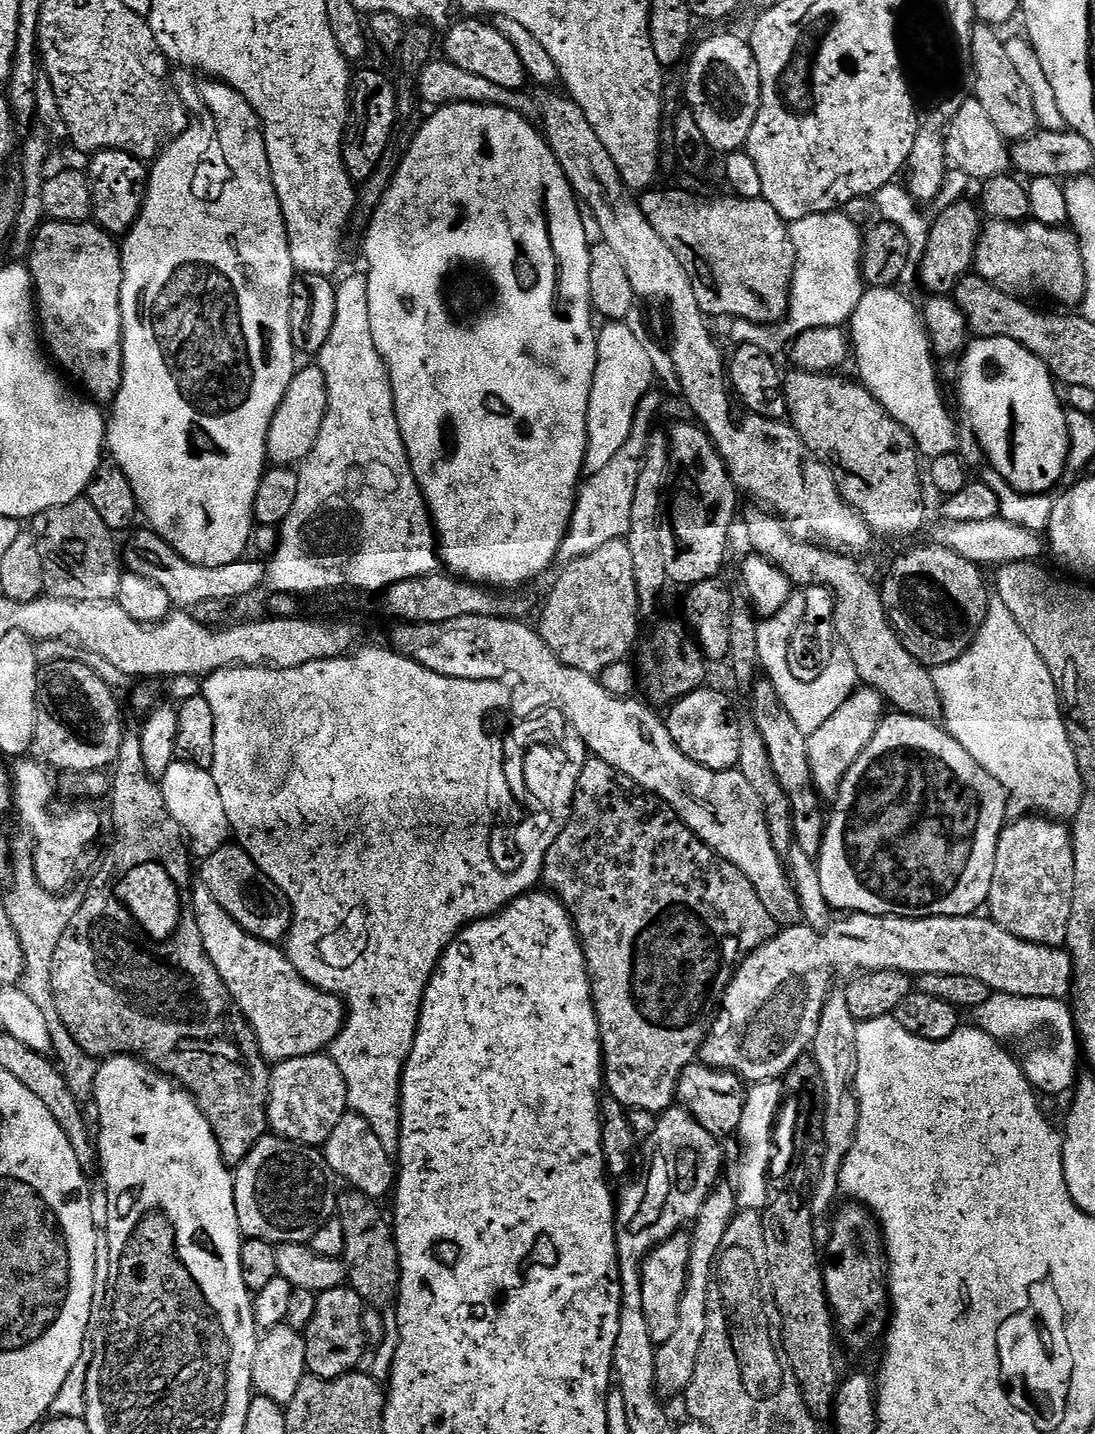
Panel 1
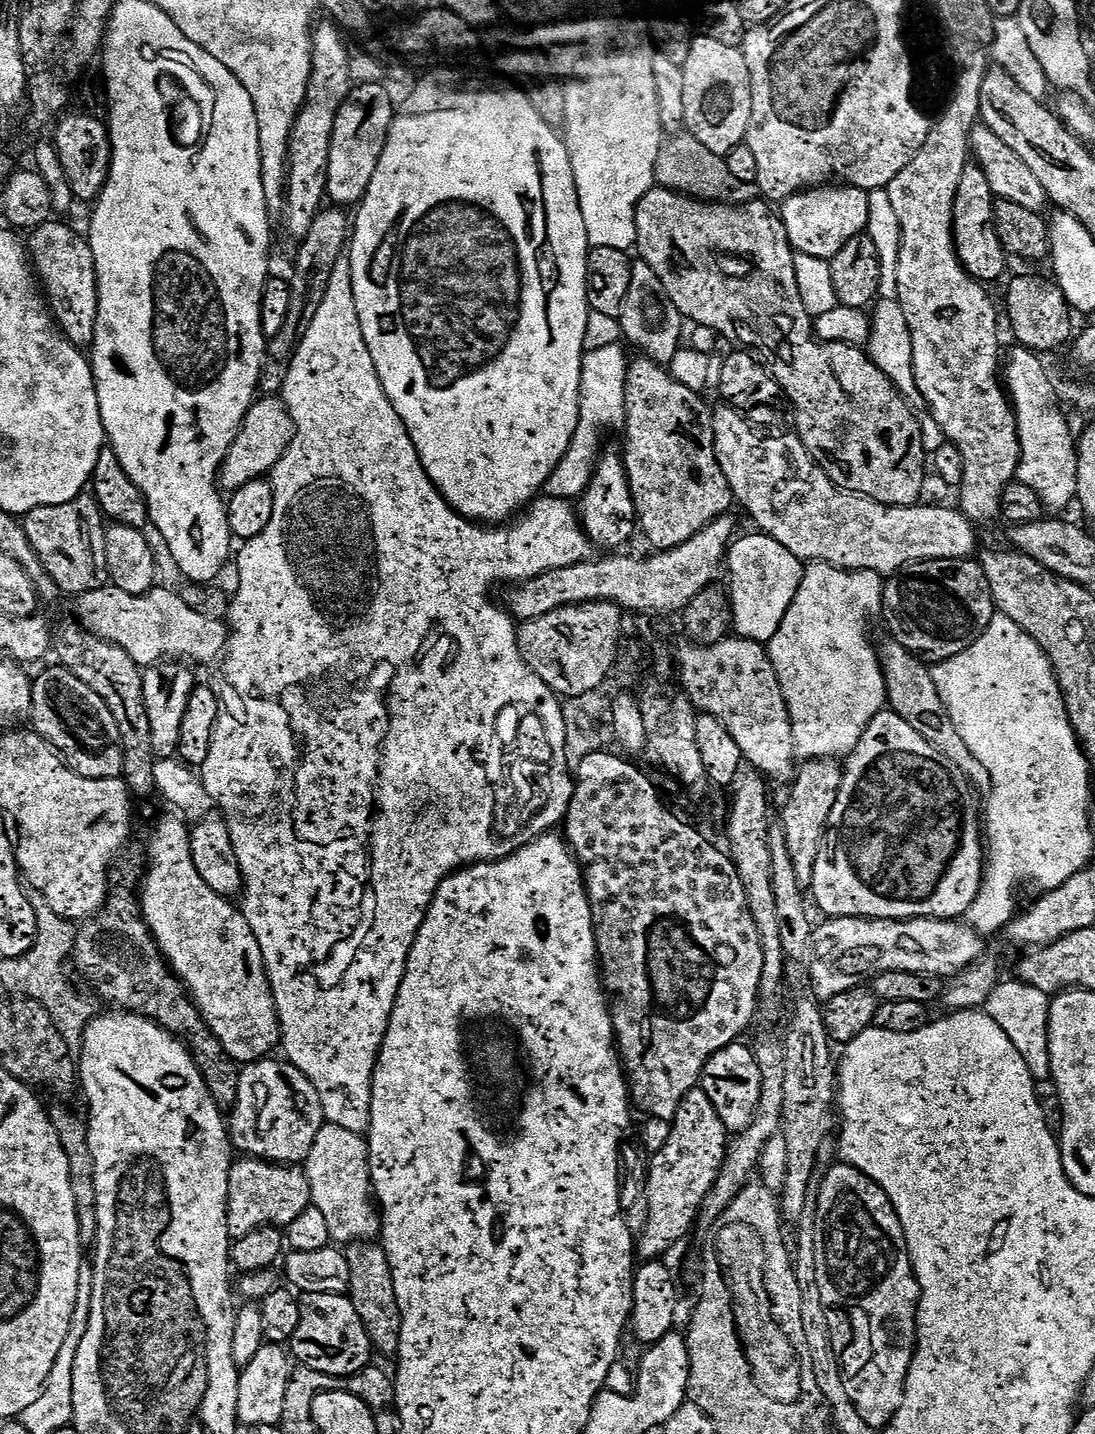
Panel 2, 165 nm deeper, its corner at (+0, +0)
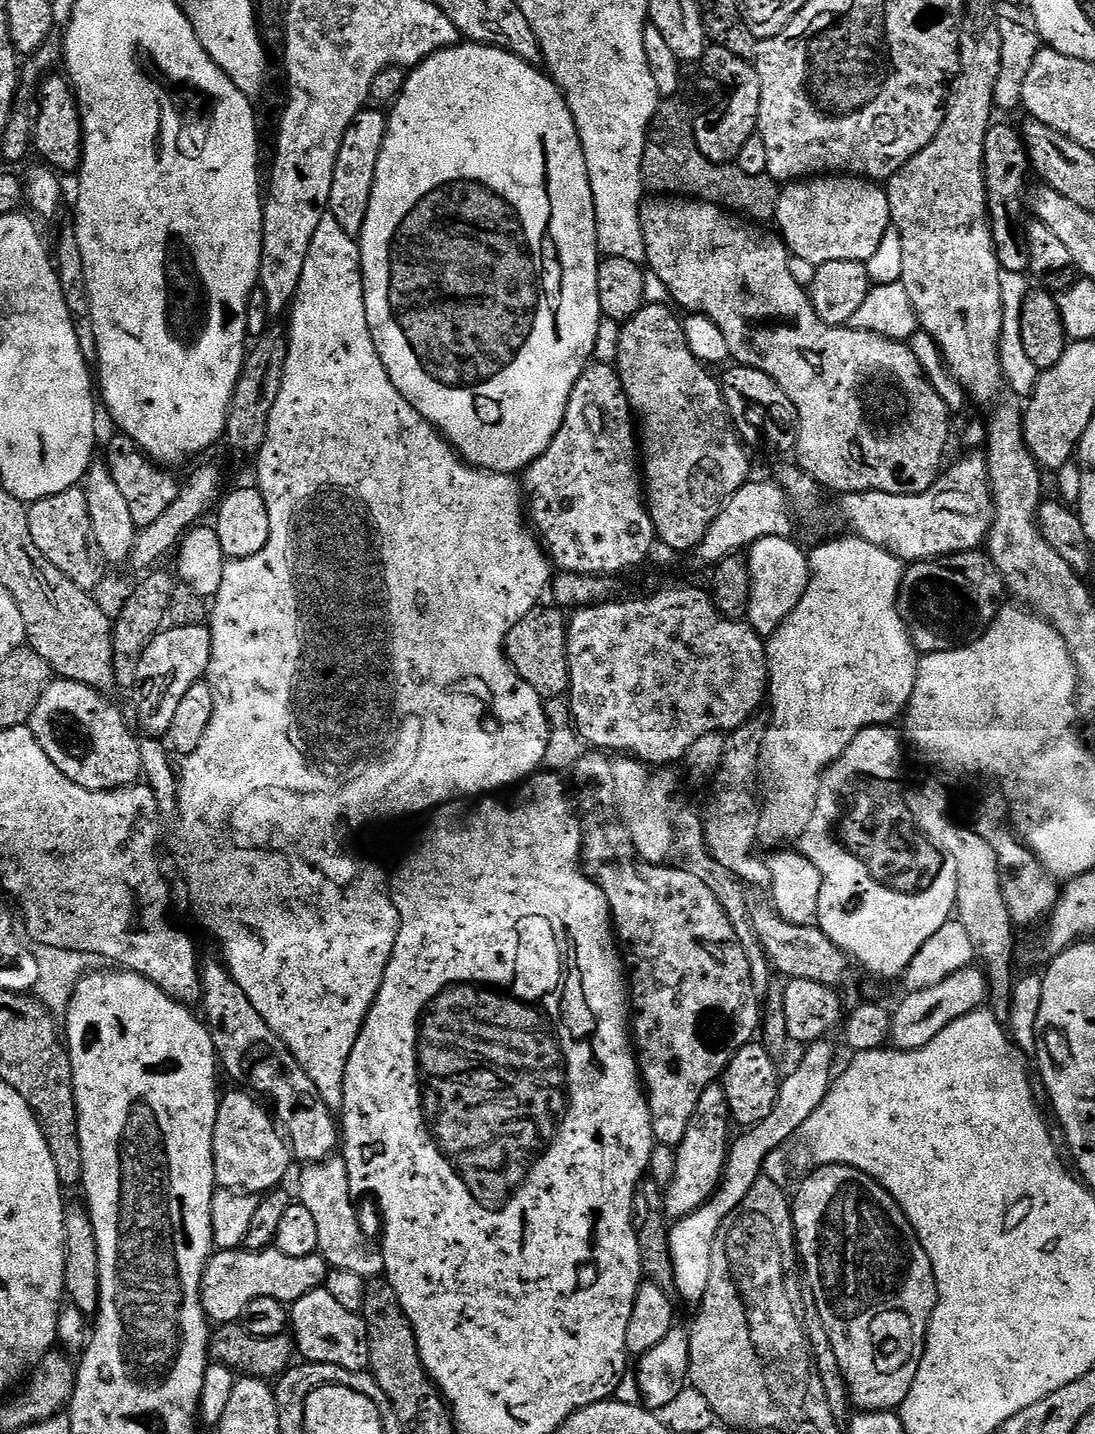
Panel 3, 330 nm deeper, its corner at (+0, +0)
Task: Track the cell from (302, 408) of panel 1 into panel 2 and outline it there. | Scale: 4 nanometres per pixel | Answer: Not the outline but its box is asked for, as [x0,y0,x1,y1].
[219,395,296,494]

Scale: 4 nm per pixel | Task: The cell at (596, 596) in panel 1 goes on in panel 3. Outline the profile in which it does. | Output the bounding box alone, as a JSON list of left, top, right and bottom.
[504,606,571,697]

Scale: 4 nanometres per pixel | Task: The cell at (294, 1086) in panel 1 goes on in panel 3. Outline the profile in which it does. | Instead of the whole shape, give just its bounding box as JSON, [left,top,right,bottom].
[212,1091,294,1194]

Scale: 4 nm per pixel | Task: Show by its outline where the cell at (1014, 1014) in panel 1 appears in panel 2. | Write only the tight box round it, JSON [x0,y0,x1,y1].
[984,980,1052,1084]

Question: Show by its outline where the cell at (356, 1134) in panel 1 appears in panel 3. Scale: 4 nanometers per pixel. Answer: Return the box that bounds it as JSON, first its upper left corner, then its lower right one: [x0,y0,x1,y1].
[299,1158,385,1278]

